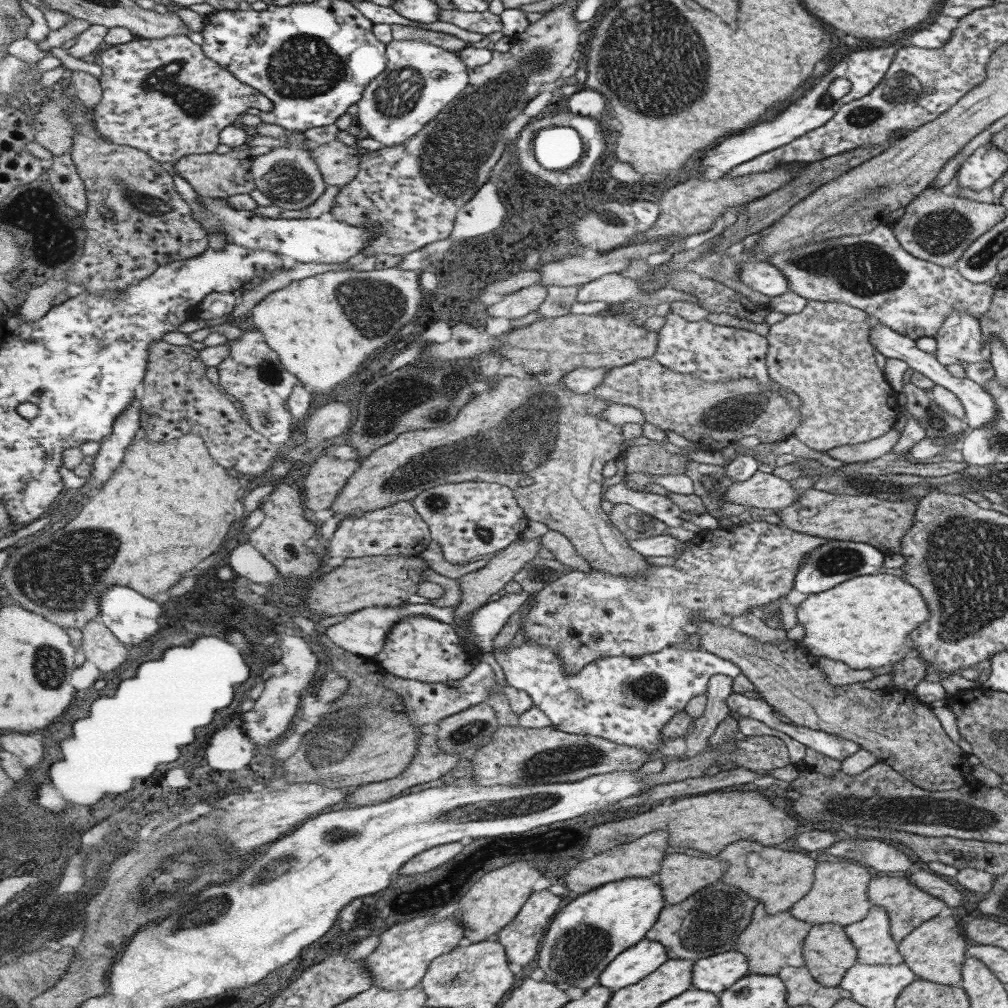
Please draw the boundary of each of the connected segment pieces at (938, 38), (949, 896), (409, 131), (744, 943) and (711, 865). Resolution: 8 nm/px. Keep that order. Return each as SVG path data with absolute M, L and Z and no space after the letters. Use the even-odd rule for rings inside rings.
M938 16L935 22L931 22L927 27L923 26L907 33L907 40L914 47L939 48L951 38L951 31L956 27L956 20L956 18Z
M913 868L906 878L919 890L941 899L941 902L944 902L949 907L957 907L963 902L961 893L951 883L947 883L947 881L937 877L937 874L933 872L927 873Z
M426 40L390 42L387 45L389 64L368 86L354 117L355 128L368 133L383 146L402 145L427 124L437 119L443 110L462 96L470 86L470 68L451 50Z
M757 903L751 913L749 924L739 933L733 950L746 958L747 972L751 974L775 975L783 966L804 966L802 957L802 940L811 928L807 922L799 922L787 914L787 910L767 914L764 906ZM775 916L775 918L773 918Z
M669 854L661 862L661 869L653 877L662 887L665 904L685 901L704 886L717 881L727 868L716 856L695 858L685 854Z

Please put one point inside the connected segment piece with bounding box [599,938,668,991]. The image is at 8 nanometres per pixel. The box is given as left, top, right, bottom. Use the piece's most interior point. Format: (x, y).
(631, 966)

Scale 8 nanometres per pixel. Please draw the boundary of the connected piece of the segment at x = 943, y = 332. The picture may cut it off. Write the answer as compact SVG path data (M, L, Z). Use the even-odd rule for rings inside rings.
M949 313L932 337L936 342L935 358L939 364L985 361L980 353L983 340L979 323L969 313Z

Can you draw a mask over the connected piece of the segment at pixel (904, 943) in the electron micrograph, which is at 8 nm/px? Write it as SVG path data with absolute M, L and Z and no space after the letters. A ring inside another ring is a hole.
M935 916L931 920L916 926L906 937L897 943L902 962L907 965L917 979L928 980L945 986L958 986L961 978L961 967L965 959L965 945L969 943L961 934L955 917Z

